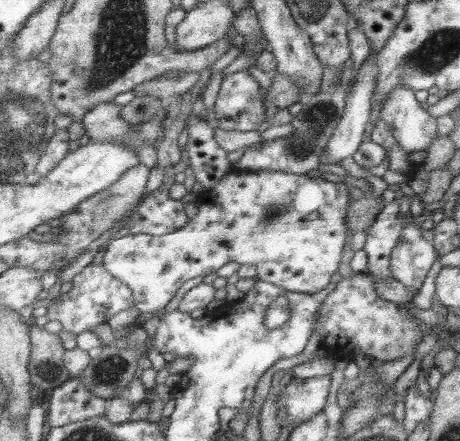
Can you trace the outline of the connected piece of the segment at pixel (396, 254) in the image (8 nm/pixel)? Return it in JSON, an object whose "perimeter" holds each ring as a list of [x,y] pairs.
{"perimeter":[[[410,223],[403,227],[400,241],[390,253],[392,276],[418,294],[436,257],[439,255],[434,244],[424,239],[420,229]]]}

